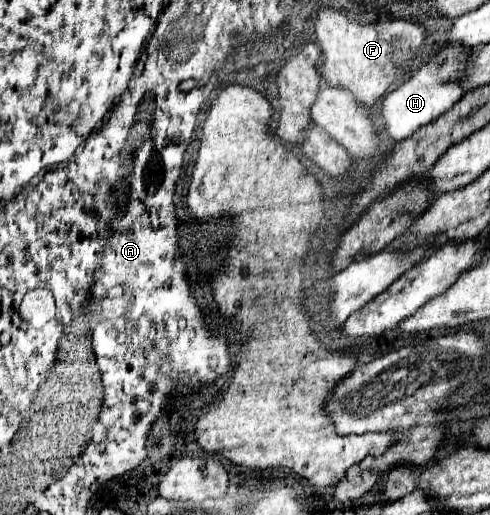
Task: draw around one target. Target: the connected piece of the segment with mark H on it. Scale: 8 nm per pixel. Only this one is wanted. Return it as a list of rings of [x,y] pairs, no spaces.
[[[449,46],[441,52],[441,56],[437,56],[437,60],[431,60],[421,70],[417,70],[409,82],[389,92],[379,104],[379,114],[385,122],[385,136],[391,138],[393,142],[401,142],[409,138],[417,128],[433,122],[443,112],[447,112],[463,96],[463,90],[457,84],[453,84],[453,80],[461,76],[469,54],[471,54],[469,48]]]

